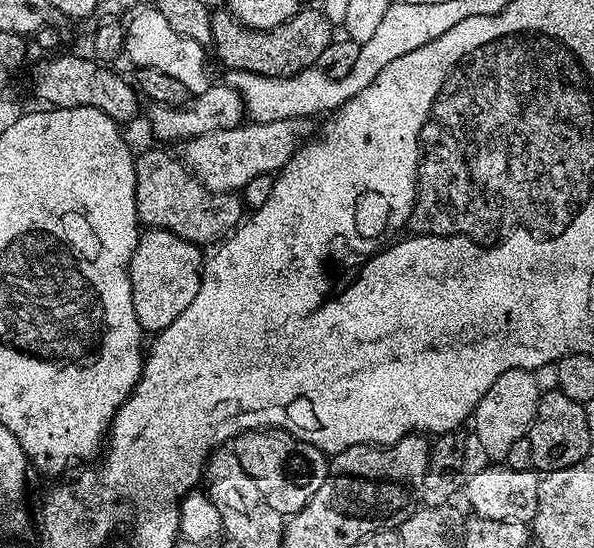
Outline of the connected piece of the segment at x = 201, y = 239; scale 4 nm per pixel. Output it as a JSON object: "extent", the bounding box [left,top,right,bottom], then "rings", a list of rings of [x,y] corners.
{"extent":[135,148,245,247],"rings":[[[156,148],[160,149],[135,154],[136,210],[141,226],[165,229],[201,247],[223,242],[245,216],[243,200],[236,193],[212,193],[179,156],[171,157],[167,148]]]}

